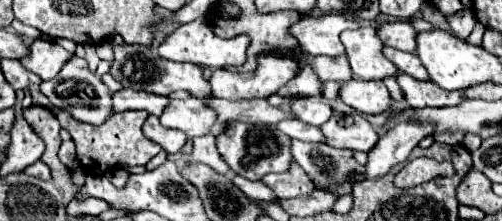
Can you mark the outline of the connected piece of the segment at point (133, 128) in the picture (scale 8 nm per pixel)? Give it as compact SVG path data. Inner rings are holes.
M59 111L56 118L63 129L67 129L77 145L77 159L83 167L85 173L93 173L97 167L97 175L103 175L105 171L121 165L143 165L151 157L155 157L161 147L153 145L153 141L145 139L141 133L141 127L149 115L145 111L121 111L113 113L103 125L89 125L89 123L79 123L69 117L69 113Z

